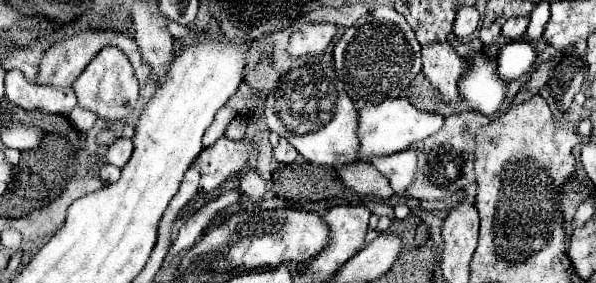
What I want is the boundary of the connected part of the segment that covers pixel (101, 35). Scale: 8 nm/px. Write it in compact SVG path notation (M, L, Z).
M83 31L79 35L71 35L63 41L57 41L55 45L51 45L45 53L43 53L43 59L41 59L41 65L39 65L39 79L43 85L55 85L55 87L71 87L73 81L83 73L83 69L89 65L89 61L107 45L117 45L119 49L125 51L125 55L129 57L129 61L133 63L133 69L137 71L137 79L139 83L143 85L149 77L149 67L145 65L145 61L141 59L141 53L137 49L137 43L135 39L131 39L127 33L117 33L117 31Z

